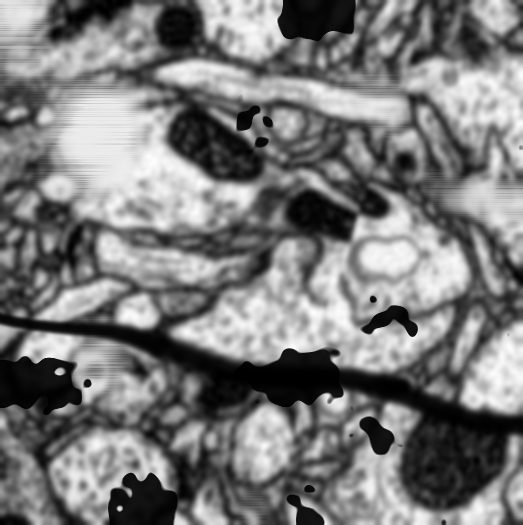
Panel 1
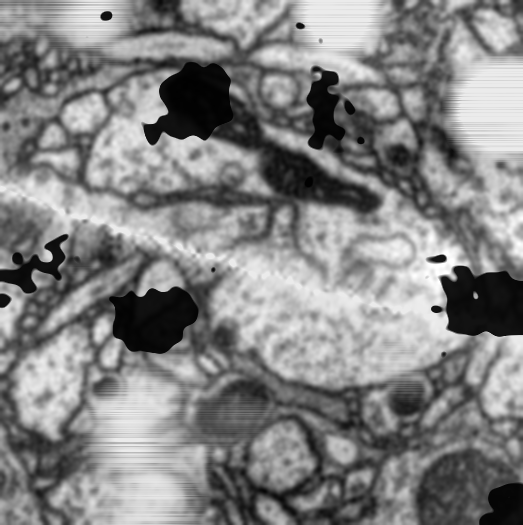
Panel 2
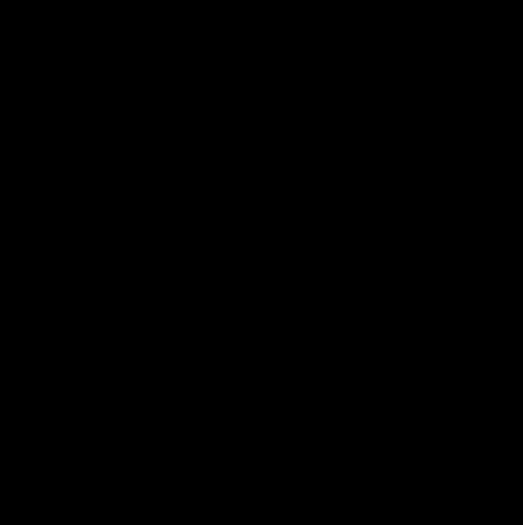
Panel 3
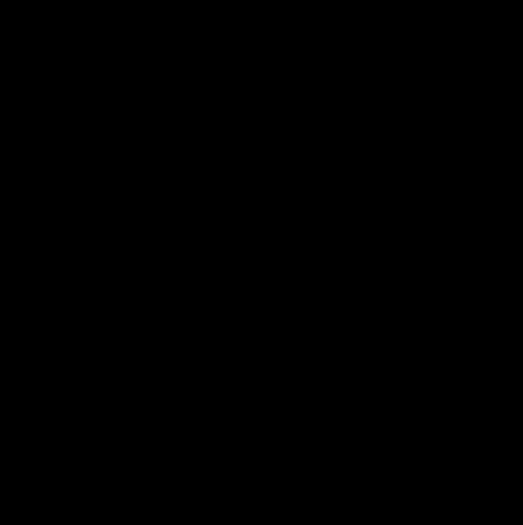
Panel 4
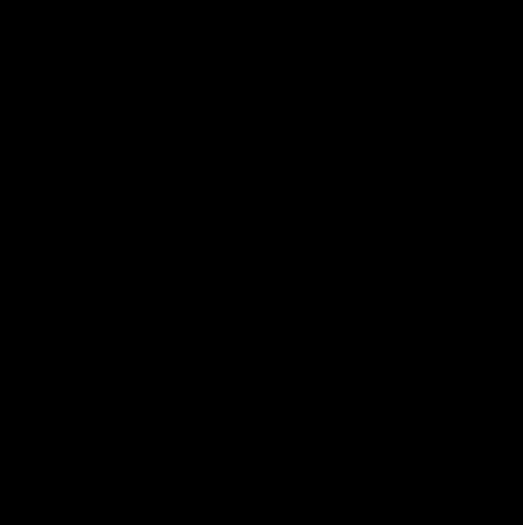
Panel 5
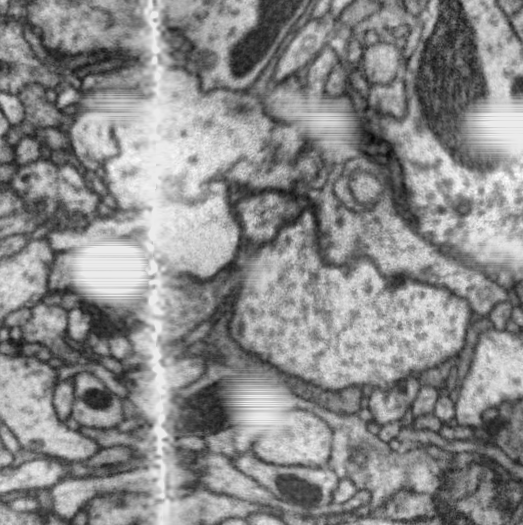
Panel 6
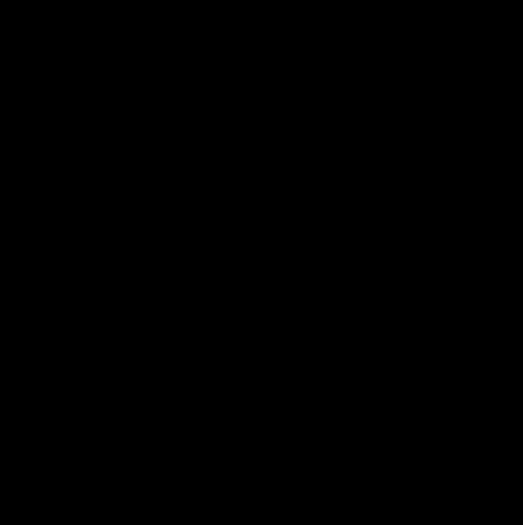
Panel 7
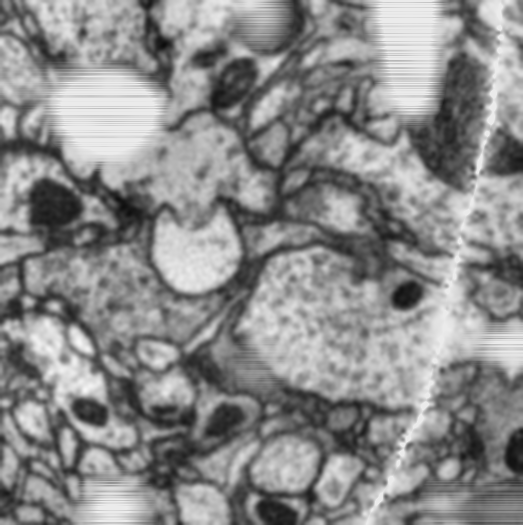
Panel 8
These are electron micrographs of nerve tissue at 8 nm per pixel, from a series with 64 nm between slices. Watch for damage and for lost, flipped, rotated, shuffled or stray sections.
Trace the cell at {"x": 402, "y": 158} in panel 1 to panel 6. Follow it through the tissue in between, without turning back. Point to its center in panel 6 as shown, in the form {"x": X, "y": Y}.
{"x": 391, "y": 100}

